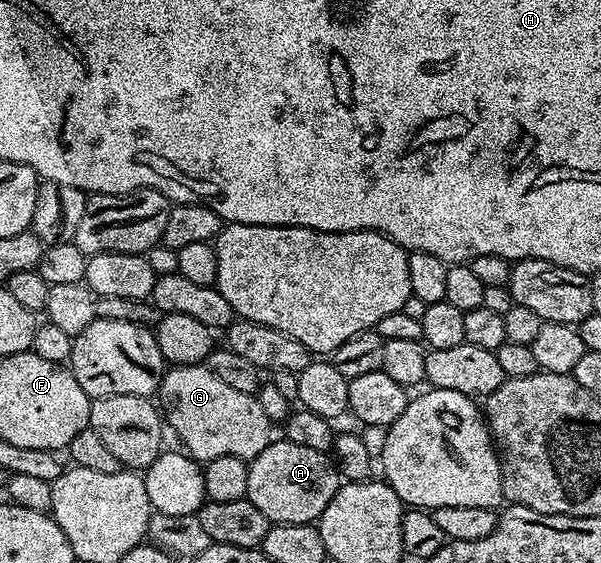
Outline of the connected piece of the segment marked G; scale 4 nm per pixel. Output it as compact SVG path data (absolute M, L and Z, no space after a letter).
M205 363L167 367L162 373L162 385L158 388L156 400L169 431L171 428L182 439L181 447L199 462L215 460L221 456L231 456L249 462L256 458L256 454L260 454L260 450L272 443L272 421L268 414L264 414L257 395L236 390L225 382L220 382L220 378L216 378L216 374L212 374L212 370L208 370Z

